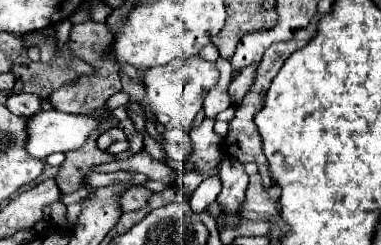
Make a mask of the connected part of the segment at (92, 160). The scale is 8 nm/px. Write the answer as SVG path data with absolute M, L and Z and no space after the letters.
M95 136L91 140L87 140L81 148L77 150L69 150L65 152L65 162L61 164L59 168L59 174L55 176L57 180L57 186L63 194L71 194L75 192L77 188L85 186L83 184L83 176L97 164L105 164L105 162L111 162L113 160L113 154L109 152L103 152L97 148L97 142L95 142Z

